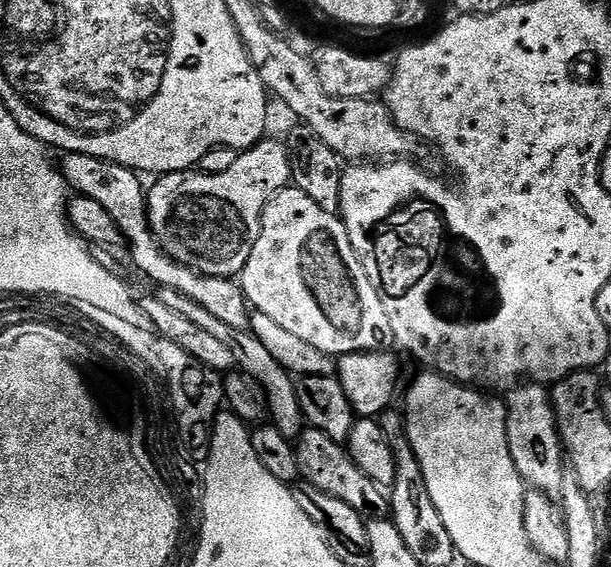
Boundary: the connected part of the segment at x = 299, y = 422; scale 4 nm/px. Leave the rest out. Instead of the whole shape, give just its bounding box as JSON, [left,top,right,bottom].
[157,288,305,439]

